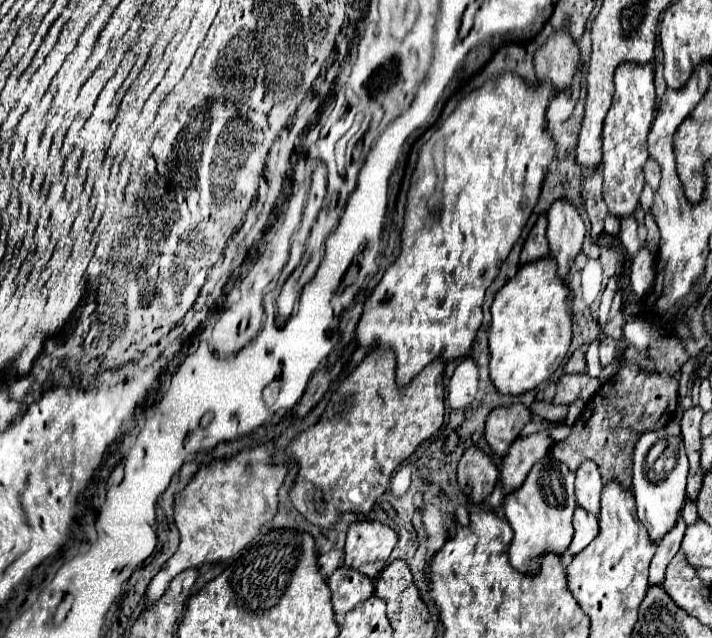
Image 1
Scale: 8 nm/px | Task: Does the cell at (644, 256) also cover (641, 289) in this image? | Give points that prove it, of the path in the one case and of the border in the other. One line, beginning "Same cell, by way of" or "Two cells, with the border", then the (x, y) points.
Same cell, by way of (643, 273)

